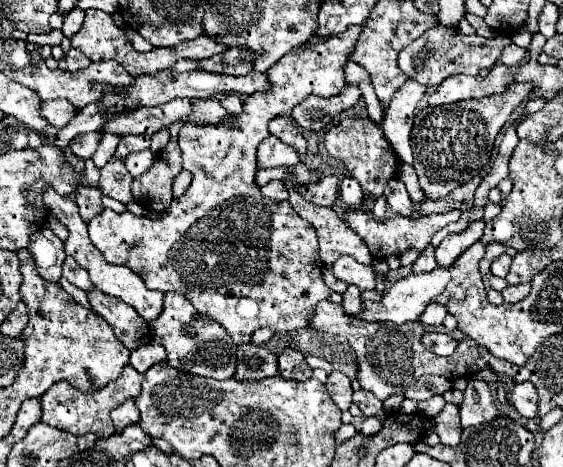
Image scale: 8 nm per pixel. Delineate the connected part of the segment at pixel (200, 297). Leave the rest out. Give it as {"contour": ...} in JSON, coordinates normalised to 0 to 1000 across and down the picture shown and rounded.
{"contour":[[[623,54],[613,71],[606,71],[606,79],[584,79],[584,84],[574,84],[574,79],[563,79],[556,75],[549,84],[549,92],[542,92],[545,101],[542,105],[520,105],[513,109],[506,122],[499,122],[485,143],[474,148],[474,165],[478,165],[478,182],[481,191],[471,195],[471,199],[449,199],[442,203],[435,216],[432,216],[432,242],[421,246],[421,251],[407,251],[407,259],[396,259],[396,268],[346,268],[346,263],[329,263],[321,276],[318,276],[318,315],[321,315],[321,332],[325,332],[325,362],[332,362],[339,370],[339,396],[336,405],[321,418],[321,422],[311,422],[304,430],[304,439],[297,443],[297,456],[286,465],[286,469],[261,469],[261,465],[243,465],[229,452],[222,456],[204,456],[197,448],[183,448],[183,456],[176,456],[172,465],[165,465],[165,473],[158,473],[158,507],[165,516],[165,525],[183,542],[183,550],[194,559],[194,563],[208,563],[208,567],[226,567],[233,580],[240,580],[254,602],[258,610],[265,610],[265,619],[279,619],[279,623],[311,623],[311,627],[321,627],[329,632],[329,640],[336,640],[343,649],[343,657],[357,670],[357,675],[368,675],[375,679],[378,687],[389,687],[389,696],[396,696],[396,704],[414,722],[414,730],[421,739],[428,734],[439,734],[449,717],[453,704],[464,704],[464,700],[474,700],[488,713],[506,713],[506,709],[520,709],[520,704],[531,704],[531,700],[542,700],[549,679],[556,675],[556,662],[567,645],[574,640],[584,640],[584,632],[591,627],[577,606],[574,606],[574,593],[570,593],[570,572],[574,572],[574,559],[567,555],[567,542],[563,542],[563,503],[560,503],[560,490],[549,473],[535,469],[520,443],[513,439],[513,430],[481,430],[481,426],[471,426],[453,392],[453,375],[456,375],[456,349],[453,349],[453,323],[456,323],[456,310],[478,293],[478,259],[492,246],[513,246],[517,233],[535,216],[542,212],[545,203],[567,203],[567,208],[591,208],[599,199],[606,199],[606,191],[613,186],[613,131],[620,126],[620,118],[627,113],[631,105],[631,92],[634,92],[634,79],[641,75],[641,62],[645,54]]]}

